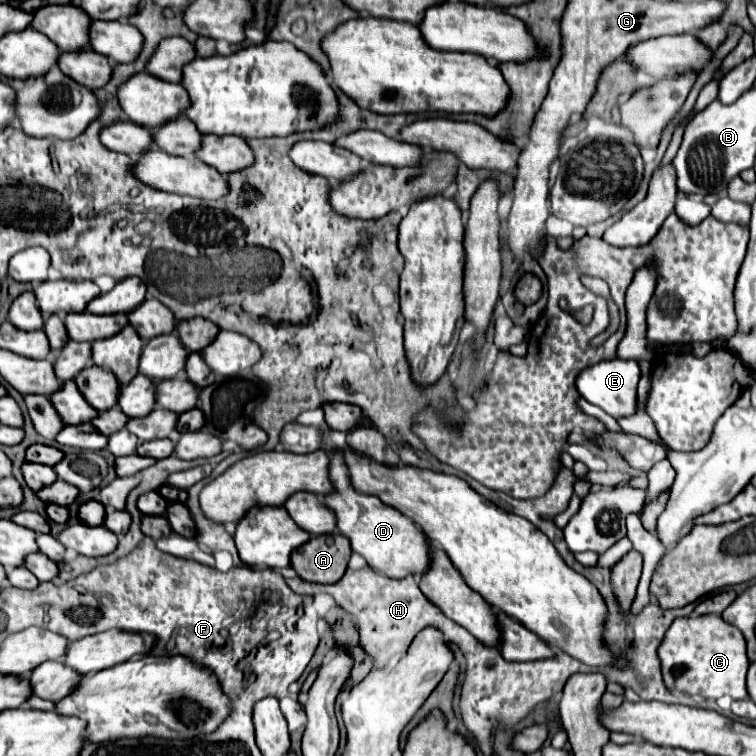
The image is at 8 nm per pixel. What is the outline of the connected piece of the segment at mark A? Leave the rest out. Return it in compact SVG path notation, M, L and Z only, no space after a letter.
M316 535L292 553L292 567L306 581L336 583L346 571L350 553L350 541L344 535Z

